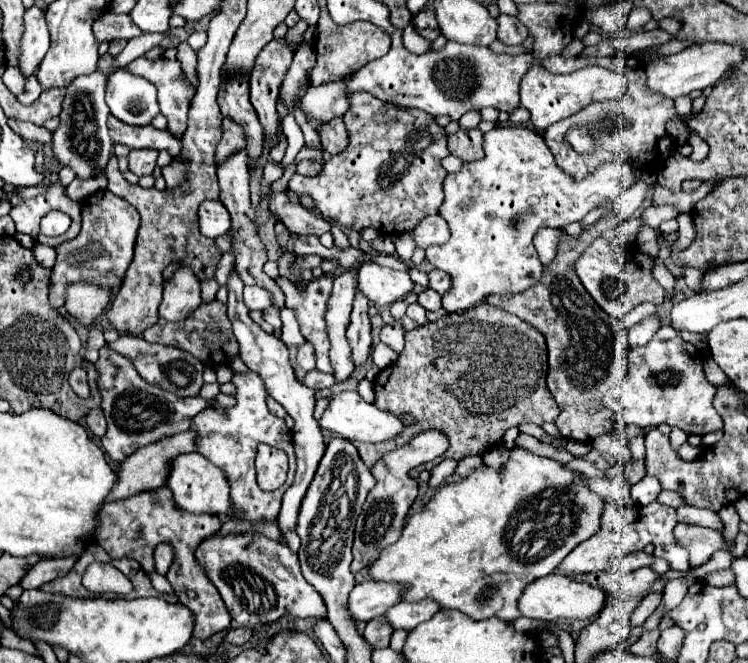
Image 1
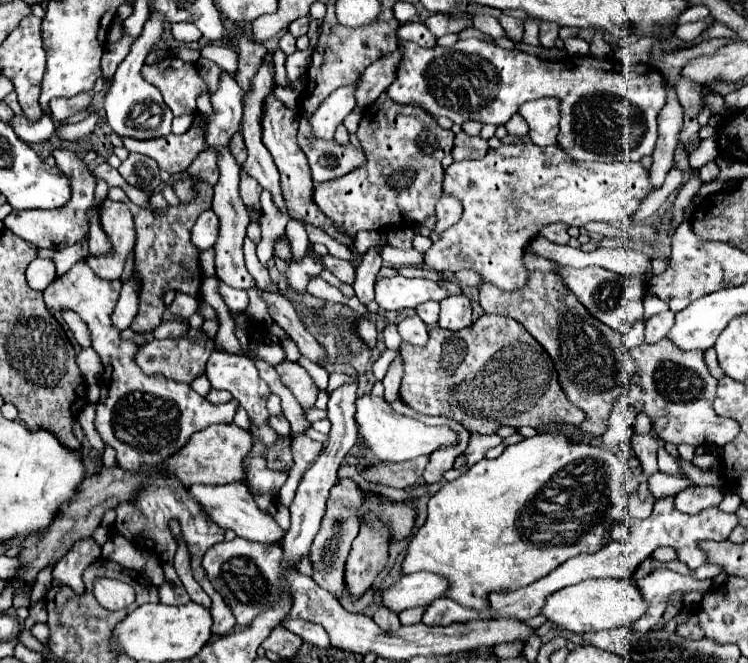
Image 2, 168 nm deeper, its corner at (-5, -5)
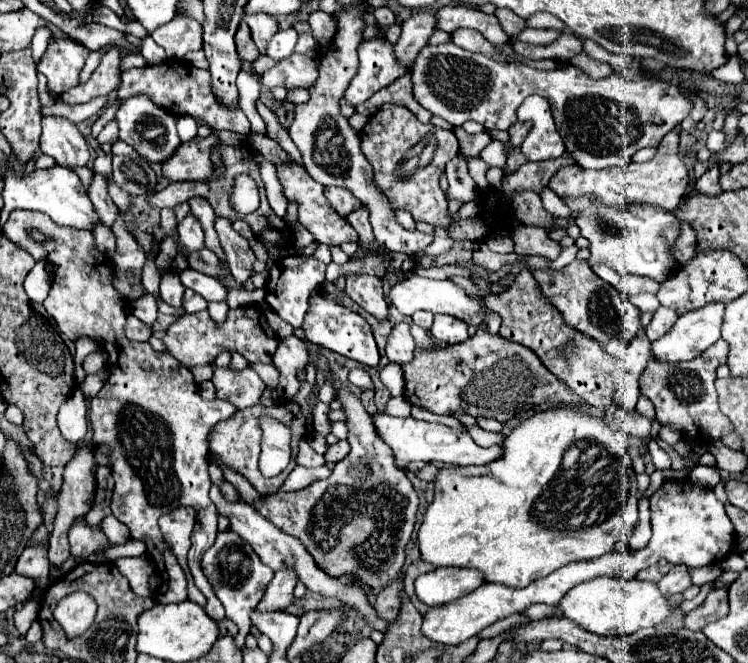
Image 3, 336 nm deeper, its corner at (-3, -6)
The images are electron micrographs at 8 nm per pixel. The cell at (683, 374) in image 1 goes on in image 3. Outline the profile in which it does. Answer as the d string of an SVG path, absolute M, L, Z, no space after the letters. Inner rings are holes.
M724 340L712 344L706 352L696 356L690 362L660 362L650 356L648 366L640 376L640 394L646 396L656 408L656 420L660 426L670 426L678 430L682 440L690 444L714 442L732 432L730 420L718 412L718 396L714 390L716 368L726 362L728 346Z

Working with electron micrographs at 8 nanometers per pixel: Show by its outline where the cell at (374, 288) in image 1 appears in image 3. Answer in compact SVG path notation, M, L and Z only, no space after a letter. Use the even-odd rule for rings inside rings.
M414 276L414 278L406 278L400 280L398 284L394 284L388 292L388 300L390 304L404 316L412 316L418 310L428 310L434 314L450 314L456 316L460 320L464 320L466 324L480 324L484 322L484 312L480 310L480 306L476 302L472 302L468 298L468 294L458 288L456 284L452 284L450 280L428 280L422 276Z

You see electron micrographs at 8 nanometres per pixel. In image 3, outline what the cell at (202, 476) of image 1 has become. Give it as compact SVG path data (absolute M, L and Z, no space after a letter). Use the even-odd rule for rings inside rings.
M212 484L212 488L210 488L210 500L216 504L218 514L222 514L222 516L226 516L226 518L230 520L230 530L236 532L242 540L246 540L246 542L256 550L256 554L260 556L260 560L262 560L266 566L270 566L272 570L286 568L286 566L294 566L294 568L298 570L300 582L304 582L308 590L312 590L312 592L316 592L316 594L322 594L322 596L334 596L334 598L338 598L340 602L346 602L348 606L358 608L360 616L366 618L368 624L370 624L374 630L380 630L380 632L386 630L388 622L384 622L384 620L380 620L380 618L376 616L374 608L372 608L370 602L366 600L366 594L364 594L362 586L358 586L358 584L354 586L354 584L350 584L350 582L346 582L346 580L342 582L342 578L330 578L326 572L322 572L322 570L316 566L314 558L310 558L310 554L306 552L306 548L302 546L302 542L298 542L298 538L294 538L294 536L284 534L282 530L278 530L278 528L276 528L274 524L270 524L270 520L268 520L266 516L262 516L252 504L246 504L246 502L240 502L240 500L238 500L238 502L226 500L226 496L222 494L222 490L220 490L218 486L214 486L214 484Z

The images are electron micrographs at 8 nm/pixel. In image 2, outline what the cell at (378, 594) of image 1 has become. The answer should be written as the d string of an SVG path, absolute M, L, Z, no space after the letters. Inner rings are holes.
M410 573L404 575L396 585L384 589L382 595L382 603L400 613L404 609L410 607L418 607L418 605L430 605L432 601L444 597L448 589L448 581L444 581L444 577L436 575L436 573Z

